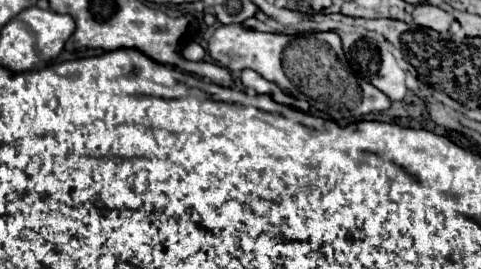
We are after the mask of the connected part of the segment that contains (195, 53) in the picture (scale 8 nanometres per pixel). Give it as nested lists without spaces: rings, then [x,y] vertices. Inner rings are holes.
[[[190,42],[186,48],[184,48],[184,52],[182,52],[182,56],[186,58],[186,60],[192,60],[192,62],[200,62],[202,58],[204,58],[204,48],[198,44],[198,42]]]

